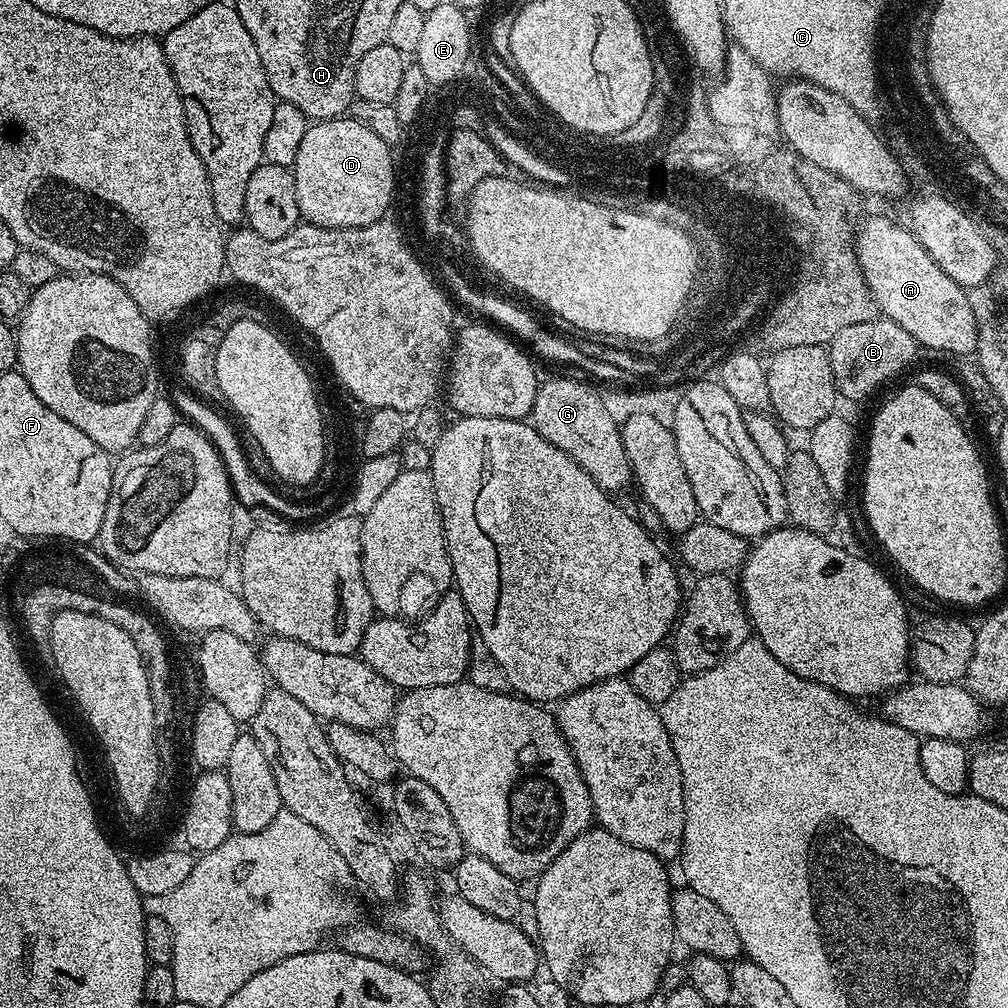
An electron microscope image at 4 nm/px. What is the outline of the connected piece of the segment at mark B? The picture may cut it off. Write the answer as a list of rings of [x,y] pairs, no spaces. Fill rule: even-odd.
[[[885,316],[842,328],[828,345],[831,374],[837,393],[844,399],[868,397],[878,386],[902,371],[914,358],[918,345],[902,326]]]

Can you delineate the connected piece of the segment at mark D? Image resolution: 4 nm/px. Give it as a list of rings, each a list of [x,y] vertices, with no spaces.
[[[337,118],[335,120],[322,120],[319,122],[309,123],[306,130],[306,138],[302,138],[302,146],[298,146],[298,158],[296,163],[292,165],[292,177],[294,178],[294,190],[298,190],[298,210],[301,217],[307,223],[317,224],[323,228],[353,228],[354,226],[370,226],[377,224],[389,215],[388,207],[392,204],[392,195],[396,192],[396,168],[392,165],[393,149],[386,142],[382,142],[378,138],[378,134],[374,134],[371,127],[364,125],[363,122],[353,118]]]

